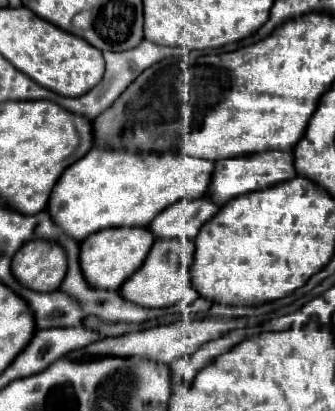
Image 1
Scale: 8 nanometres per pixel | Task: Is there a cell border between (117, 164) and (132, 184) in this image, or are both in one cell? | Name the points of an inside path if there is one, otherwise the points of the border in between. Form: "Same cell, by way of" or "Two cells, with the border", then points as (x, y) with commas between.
Same cell, by way of (128, 172)

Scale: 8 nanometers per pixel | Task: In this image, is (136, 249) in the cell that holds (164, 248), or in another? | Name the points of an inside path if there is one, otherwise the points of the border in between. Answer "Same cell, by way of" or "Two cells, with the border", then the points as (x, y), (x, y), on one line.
Two cells, with the border (120, 290), (123, 283), (137, 269), (141, 268), (156, 239)

